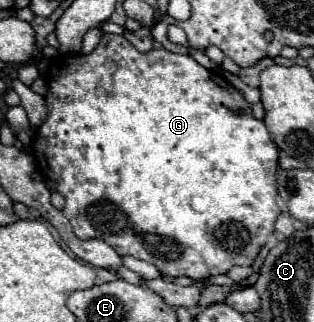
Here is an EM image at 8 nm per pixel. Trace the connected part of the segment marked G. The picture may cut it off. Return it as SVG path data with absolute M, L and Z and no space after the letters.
M103 34L97 48L91 54L63 54L51 60L47 70L47 120L37 130L35 138L35 154L37 162L43 168L47 180L55 184L55 190L65 198L63 214L73 226L77 238L99 238L107 242L111 248L117 250L119 256L133 256L155 264L163 274L177 278L177 276L191 276L191 278L209 278L217 274L225 274L231 266L251 266L255 256L259 254L261 246L267 244L269 236L275 230L275 218L281 212L277 206L277 148L271 142L271 136L265 124L253 118L247 100L223 78L213 80L213 74L199 66L191 56L173 54L165 48L149 50L141 54L125 36L117 34Z

